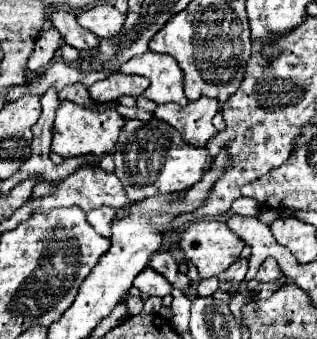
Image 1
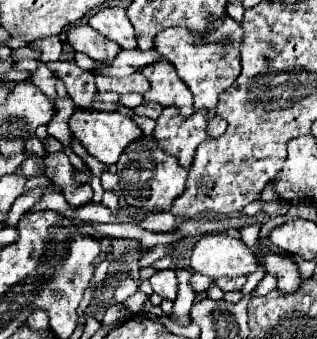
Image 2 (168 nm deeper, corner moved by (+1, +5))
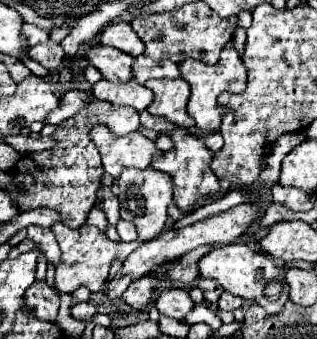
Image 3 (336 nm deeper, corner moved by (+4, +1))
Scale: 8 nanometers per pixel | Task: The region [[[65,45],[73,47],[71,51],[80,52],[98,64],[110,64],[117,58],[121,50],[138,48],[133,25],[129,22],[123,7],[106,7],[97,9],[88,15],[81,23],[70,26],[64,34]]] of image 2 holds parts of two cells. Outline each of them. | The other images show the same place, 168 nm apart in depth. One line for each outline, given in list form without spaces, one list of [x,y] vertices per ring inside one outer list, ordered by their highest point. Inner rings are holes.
[[[106,7],[97,9],[85,19],[92,29],[115,41],[122,50],[138,48],[133,25],[129,22],[126,10],[123,7]]]
[[[85,20],[70,26],[64,34],[65,45],[73,47],[71,51],[80,52],[98,64],[110,64],[122,50],[115,41],[110,41],[104,35],[92,29]]]

